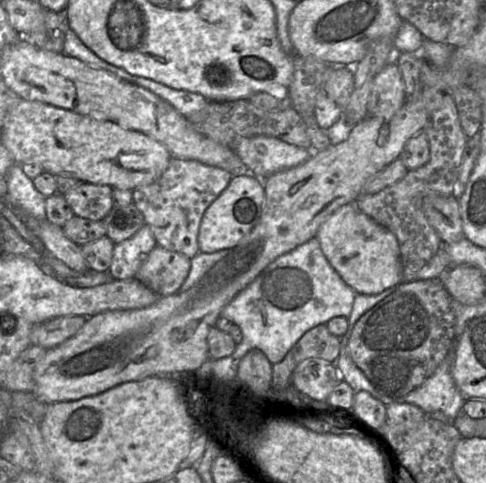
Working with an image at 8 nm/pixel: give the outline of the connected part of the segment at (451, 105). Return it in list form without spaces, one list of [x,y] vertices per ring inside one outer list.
[[[440,94],[438,105],[431,113],[423,131],[427,135],[430,147],[428,162],[419,168],[408,170],[402,179],[383,190],[374,194],[361,194],[355,201],[360,211],[396,236],[403,282],[416,280],[418,273],[436,255],[442,244],[424,214],[423,198],[429,193],[452,195],[462,164],[467,137],[461,128],[457,108],[450,94]]]

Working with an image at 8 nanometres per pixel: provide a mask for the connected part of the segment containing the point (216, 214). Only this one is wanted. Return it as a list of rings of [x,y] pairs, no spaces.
[[[248,173],[233,176],[228,186],[219,194],[203,214],[199,233],[200,252],[214,253],[234,248],[257,224],[264,203],[263,180]]]

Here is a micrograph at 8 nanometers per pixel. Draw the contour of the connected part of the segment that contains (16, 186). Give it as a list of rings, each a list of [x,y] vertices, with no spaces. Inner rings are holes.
[[[15,164],[8,173],[6,203],[20,215],[37,220],[46,219],[46,199],[34,186],[33,181],[23,171],[21,164]]]

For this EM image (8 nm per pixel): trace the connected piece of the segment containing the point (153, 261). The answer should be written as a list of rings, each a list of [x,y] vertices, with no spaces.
[[[156,245],[142,262],[135,277],[159,296],[178,293],[187,278],[191,259]]]

